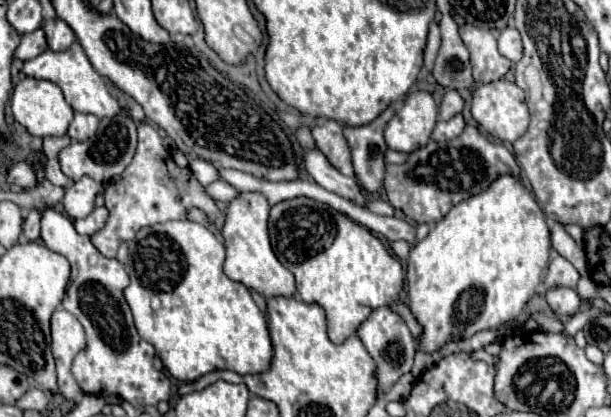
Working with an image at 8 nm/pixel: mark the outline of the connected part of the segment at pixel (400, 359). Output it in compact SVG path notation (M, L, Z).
M388 307L376 309L356 331L356 335L360 337L360 341L364 343L366 351L370 353L370 357L376 363L376 381L378 381L378 397L386 395L394 383L406 375L412 369L412 361L414 361L414 353L416 353L416 341L412 337L412 333L408 331L406 323L402 321L400 315L396 315L394 311L390 311Z

